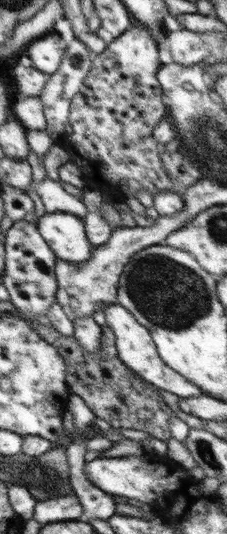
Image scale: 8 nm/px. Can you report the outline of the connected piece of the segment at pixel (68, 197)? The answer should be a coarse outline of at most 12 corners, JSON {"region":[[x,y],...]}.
{"region":[[60,181],[33,186],[46,212],[88,216],[86,205]]}

